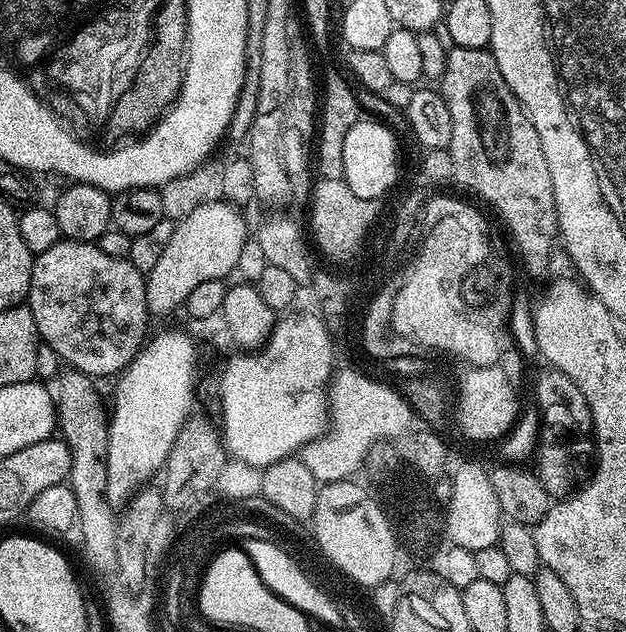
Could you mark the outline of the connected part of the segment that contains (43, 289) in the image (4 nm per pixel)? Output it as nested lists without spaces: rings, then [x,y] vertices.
[[[60,240],[53,244],[53,248],[34,255],[25,305],[33,312],[33,324],[37,324],[41,342],[53,348],[60,363],[96,380],[110,379],[122,372],[139,355],[149,338],[144,271],[138,270],[130,258],[118,258],[101,252],[99,245],[93,242]]]

